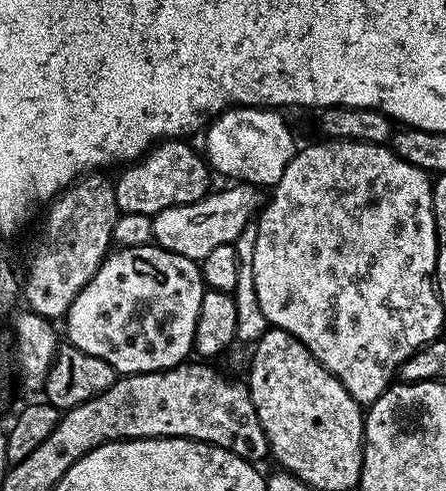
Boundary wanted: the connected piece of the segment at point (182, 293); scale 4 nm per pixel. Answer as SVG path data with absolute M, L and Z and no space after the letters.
M158 245L119 247L108 254L97 273L93 273L89 285L85 285L85 289L77 293L73 305L69 305L65 316L66 342L85 353L93 353L93 357L101 357L101 361L113 365L120 376L168 371L192 354L197 313L201 309L204 290L203 273L198 262Z

